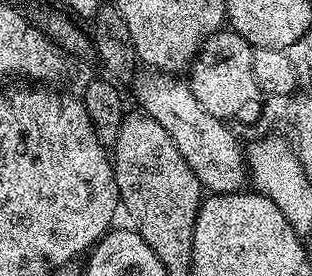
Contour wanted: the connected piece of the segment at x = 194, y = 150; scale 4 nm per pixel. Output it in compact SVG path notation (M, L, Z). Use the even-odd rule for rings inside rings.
M152 71L147 75L149 77L142 78L132 89L137 101L144 108L141 110L162 123L166 135L174 139L174 147L182 151L182 159L190 163L190 171L194 171L201 186L209 194L241 192L250 177L246 149L243 144L240 146L241 138L236 138L224 126L227 124L221 118L210 115L210 111L205 111L203 107L198 107L187 80L159 71Z

